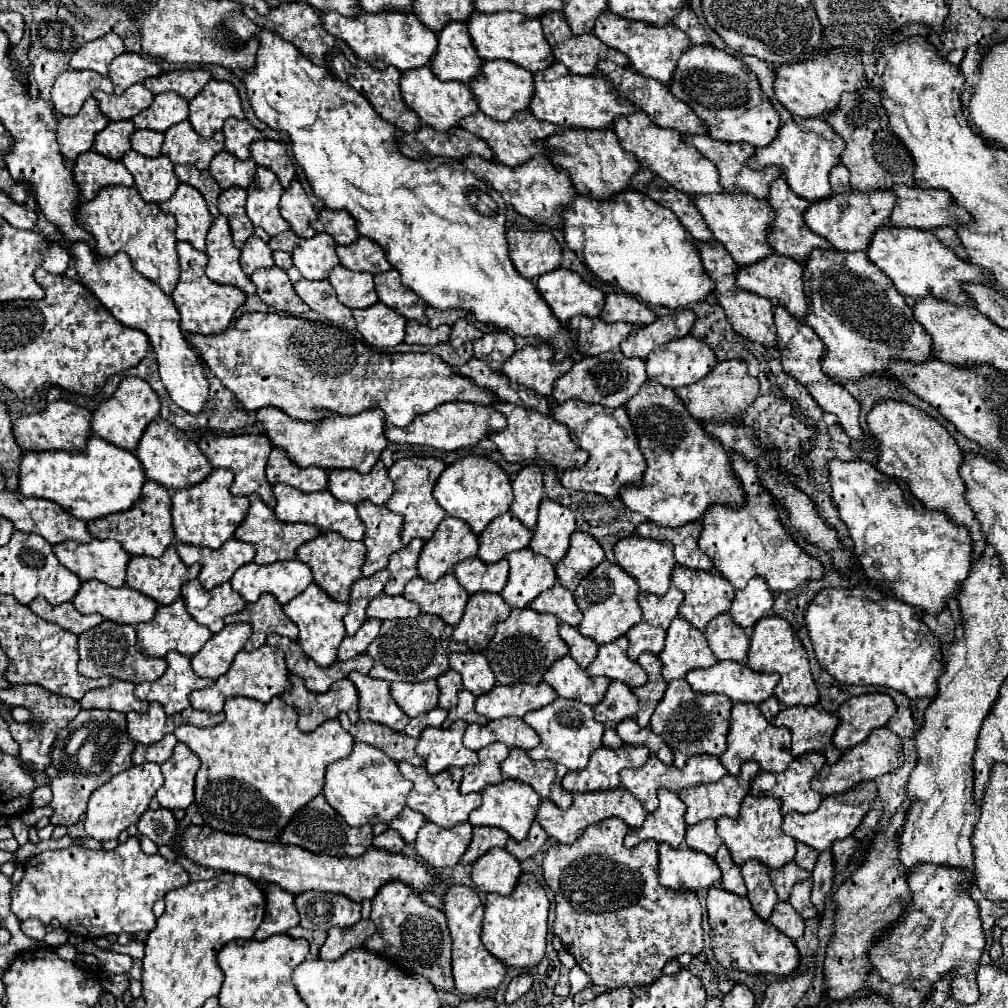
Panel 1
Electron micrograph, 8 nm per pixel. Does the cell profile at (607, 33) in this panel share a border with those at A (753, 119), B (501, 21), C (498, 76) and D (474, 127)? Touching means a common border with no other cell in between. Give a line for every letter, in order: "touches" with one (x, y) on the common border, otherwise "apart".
A: touches (676, 64)
B: apart
C: apart
D: apart

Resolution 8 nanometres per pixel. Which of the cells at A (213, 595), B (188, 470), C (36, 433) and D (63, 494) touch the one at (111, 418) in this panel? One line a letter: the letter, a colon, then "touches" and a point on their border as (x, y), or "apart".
A: apart
B: touches (144, 431)
C: touches (90, 423)
D: touches (112, 443)

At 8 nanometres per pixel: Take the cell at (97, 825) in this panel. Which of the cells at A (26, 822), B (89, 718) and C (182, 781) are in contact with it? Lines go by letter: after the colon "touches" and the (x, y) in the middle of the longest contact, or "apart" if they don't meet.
A: apart
B: touches (102, 785)
C: touches (163, 780)

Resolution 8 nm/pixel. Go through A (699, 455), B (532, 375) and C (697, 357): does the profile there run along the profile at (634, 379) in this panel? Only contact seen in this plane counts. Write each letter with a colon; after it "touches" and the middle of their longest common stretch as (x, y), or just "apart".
A: touches (637, 391)
B: touches (560, 376)
C: touches (645, 369)

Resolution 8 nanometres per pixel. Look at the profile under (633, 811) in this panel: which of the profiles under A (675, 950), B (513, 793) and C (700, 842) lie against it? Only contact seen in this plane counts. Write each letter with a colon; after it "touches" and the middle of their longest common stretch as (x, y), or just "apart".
A: touches (595, 823)
B: touches (537, 809)
C: apart

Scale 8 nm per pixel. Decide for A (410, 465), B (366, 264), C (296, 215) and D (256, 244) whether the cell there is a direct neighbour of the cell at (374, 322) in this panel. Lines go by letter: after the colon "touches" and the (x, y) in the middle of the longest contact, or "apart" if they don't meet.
A: apart
B: apart
C: apart
D: apart

